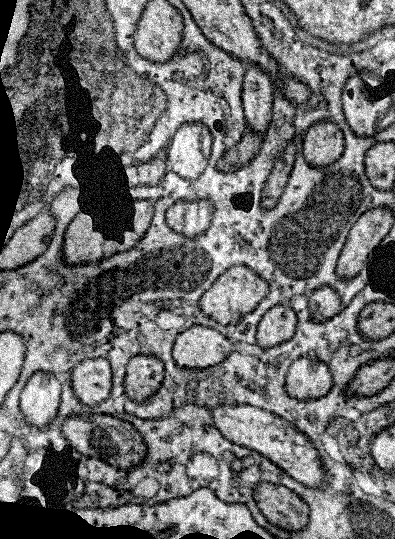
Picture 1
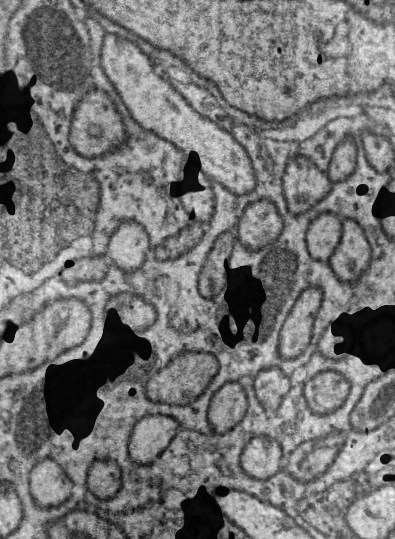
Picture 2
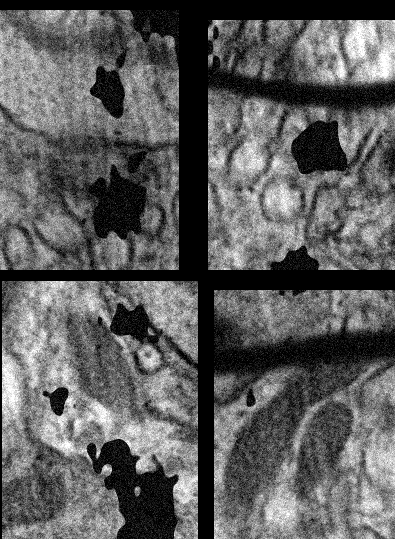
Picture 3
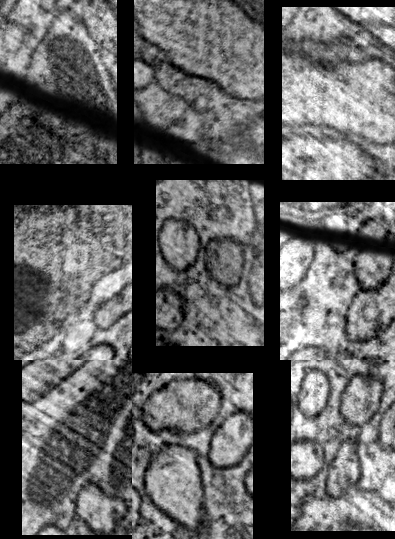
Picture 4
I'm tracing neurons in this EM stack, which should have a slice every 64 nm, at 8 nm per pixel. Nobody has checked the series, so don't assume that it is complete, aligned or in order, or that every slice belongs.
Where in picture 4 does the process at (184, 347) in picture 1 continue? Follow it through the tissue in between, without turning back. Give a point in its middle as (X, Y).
(173, 480)

